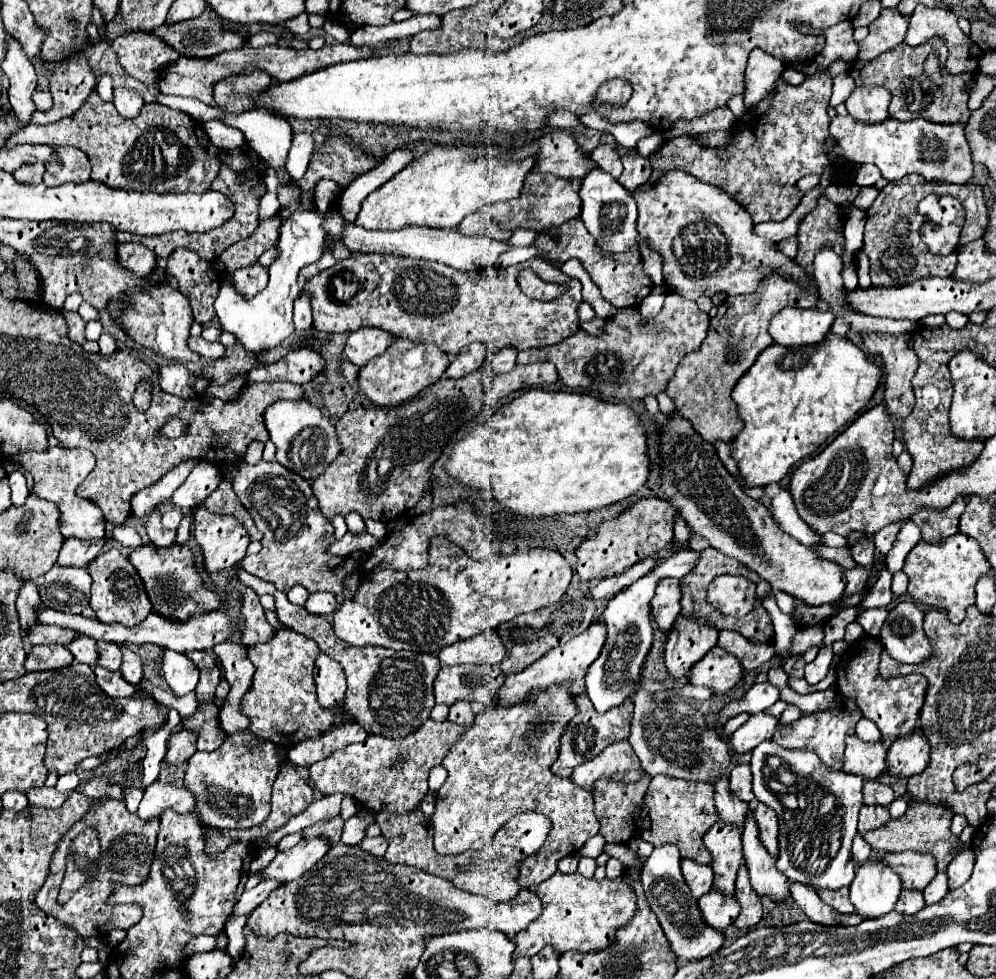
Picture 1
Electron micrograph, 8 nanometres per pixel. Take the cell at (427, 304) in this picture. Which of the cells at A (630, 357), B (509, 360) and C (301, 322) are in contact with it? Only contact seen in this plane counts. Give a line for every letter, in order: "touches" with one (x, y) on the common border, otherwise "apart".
A: touches (549, 345)
B: touches (504, 346)
C: touches (310, 306)

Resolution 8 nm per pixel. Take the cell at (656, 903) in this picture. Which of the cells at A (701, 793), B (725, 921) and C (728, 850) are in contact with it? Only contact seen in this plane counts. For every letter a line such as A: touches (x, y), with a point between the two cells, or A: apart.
A: touches (671, 844)
B: touches (704, 919)
C: apart

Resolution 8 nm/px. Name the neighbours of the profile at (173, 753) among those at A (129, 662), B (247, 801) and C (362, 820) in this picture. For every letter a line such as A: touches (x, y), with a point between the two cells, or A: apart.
A: apart
B: touches (192, 755)
C: apart

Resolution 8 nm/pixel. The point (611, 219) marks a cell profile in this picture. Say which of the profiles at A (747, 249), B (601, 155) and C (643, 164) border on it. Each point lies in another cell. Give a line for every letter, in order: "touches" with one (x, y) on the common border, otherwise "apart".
A: touches (637, 214)
B: touches (606, 171)
C: touches (623, 186)

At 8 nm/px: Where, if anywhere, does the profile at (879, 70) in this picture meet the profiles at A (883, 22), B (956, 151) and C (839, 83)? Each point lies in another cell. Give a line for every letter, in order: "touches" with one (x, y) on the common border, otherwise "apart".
A: touches (880, 54)
B: touches (927, 120)
C: touches (852, 78)

